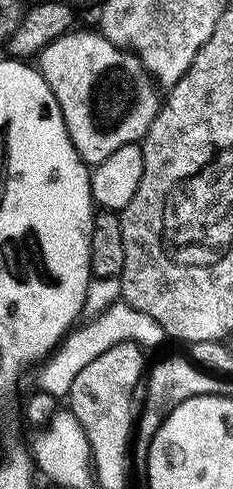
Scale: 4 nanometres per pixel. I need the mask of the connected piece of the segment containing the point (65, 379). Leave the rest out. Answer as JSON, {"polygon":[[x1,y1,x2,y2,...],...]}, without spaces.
{"polygon":[[123,299,107,306,101,313,92,316,87,325,80,324,66,336,65,340,32,370,33,381,38,390,49,392,58,399,68,398,71,383,75,383,79,371,87,367,94,359,99,359,105,351,111,351,111,347,119,347,119,343,135,343,141,346,142,350,157,349,161,341,166,340,165,333,151,319,151,315,143,311,135,311,135,307,128,305]]}

